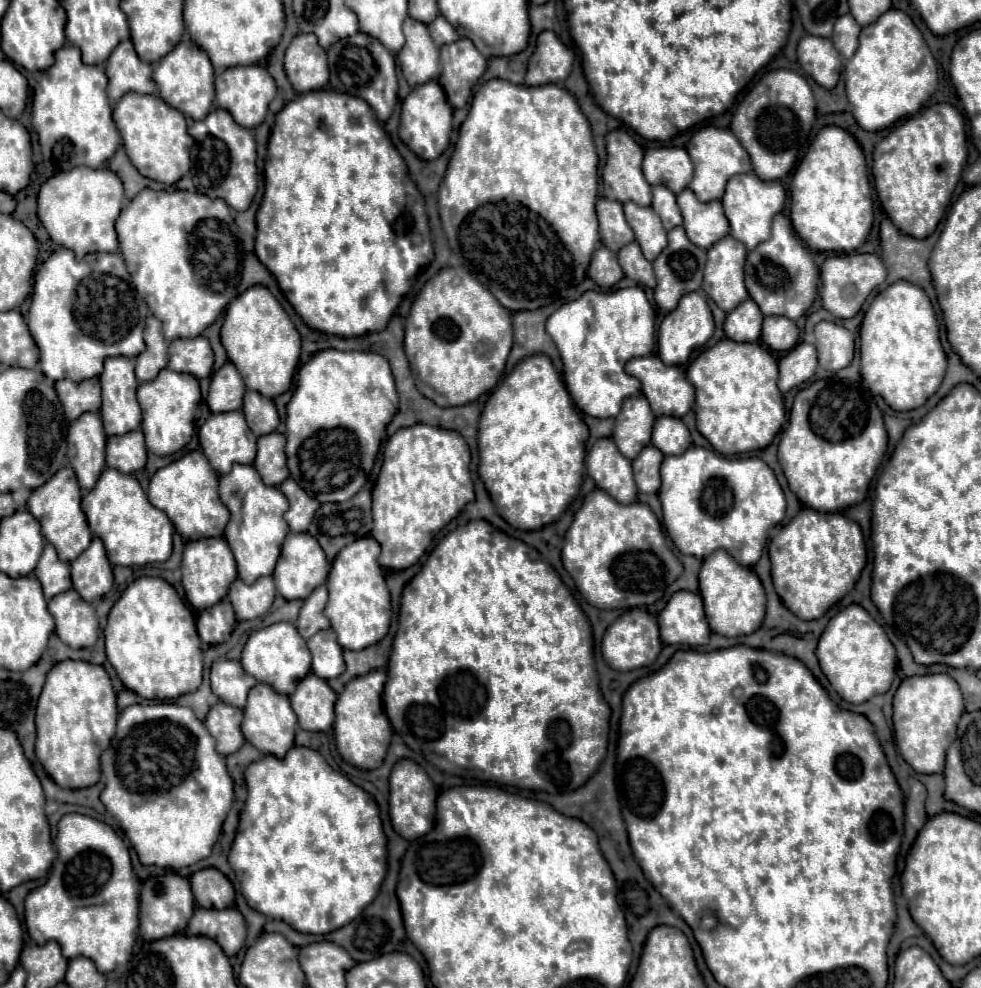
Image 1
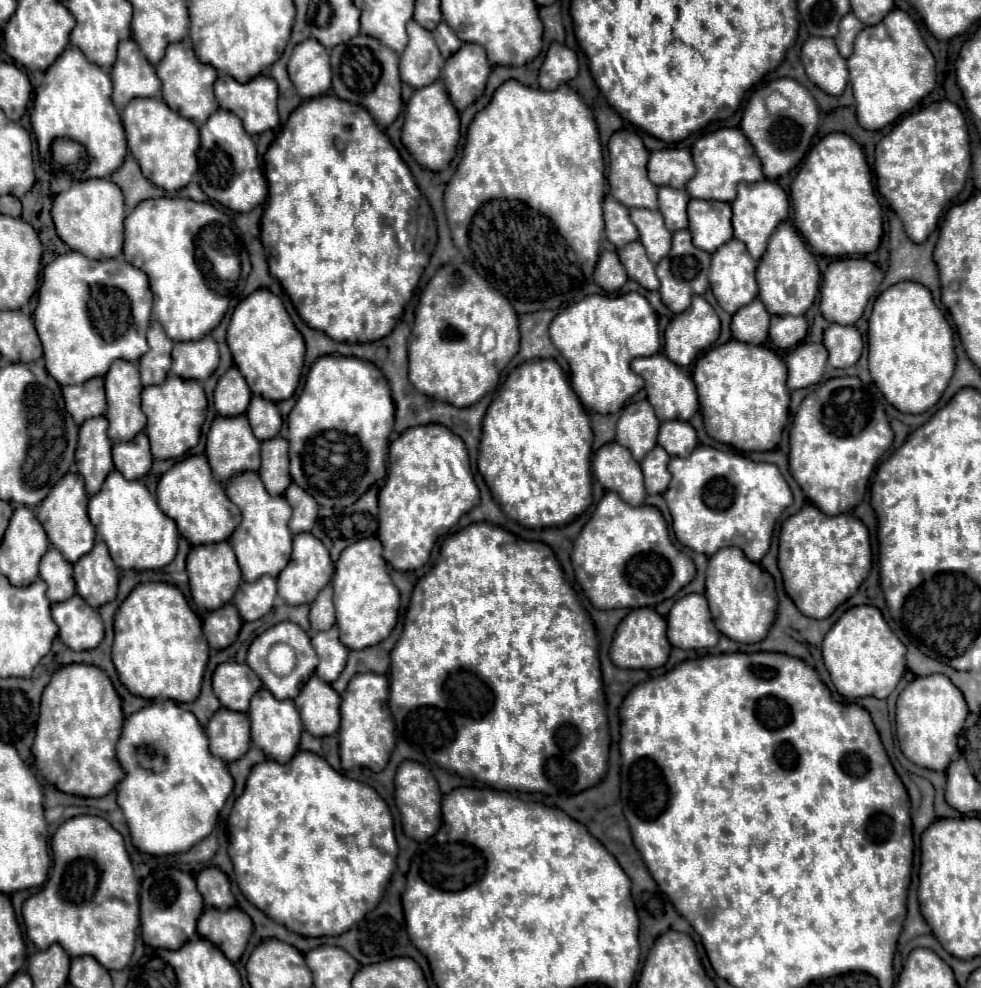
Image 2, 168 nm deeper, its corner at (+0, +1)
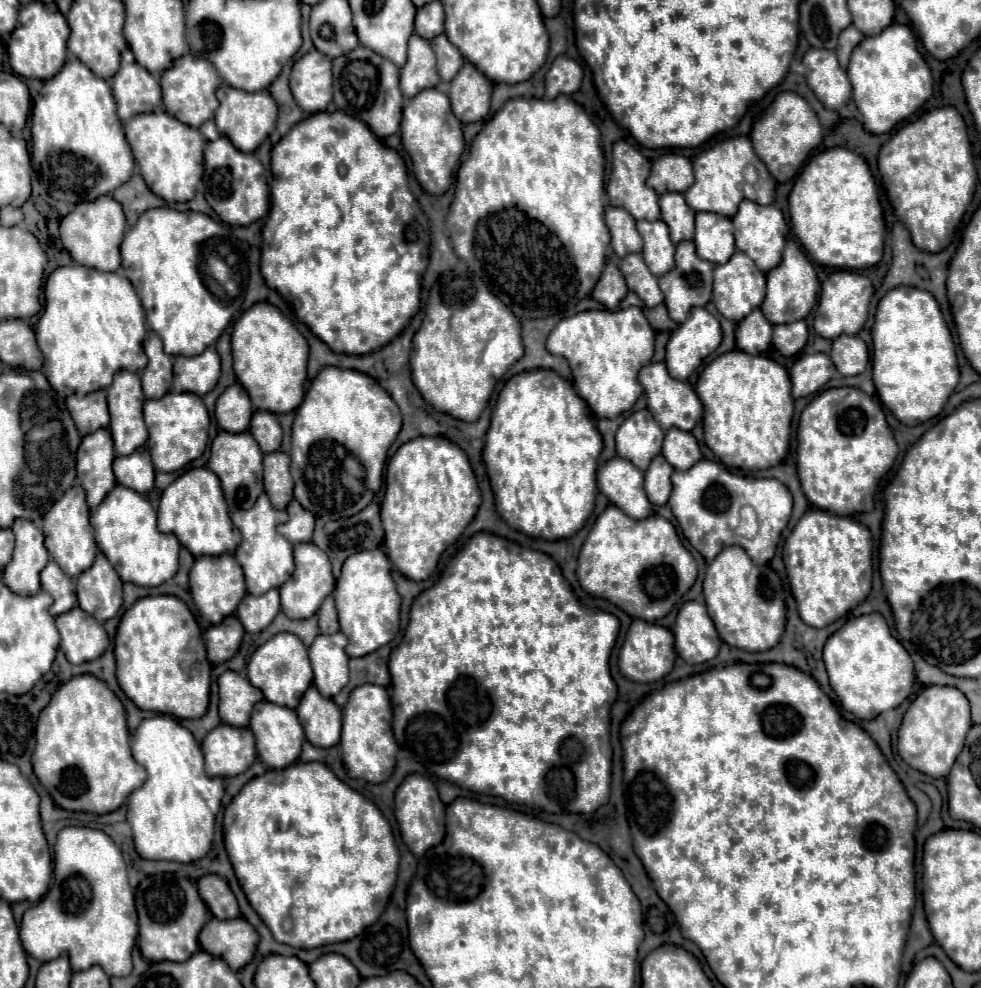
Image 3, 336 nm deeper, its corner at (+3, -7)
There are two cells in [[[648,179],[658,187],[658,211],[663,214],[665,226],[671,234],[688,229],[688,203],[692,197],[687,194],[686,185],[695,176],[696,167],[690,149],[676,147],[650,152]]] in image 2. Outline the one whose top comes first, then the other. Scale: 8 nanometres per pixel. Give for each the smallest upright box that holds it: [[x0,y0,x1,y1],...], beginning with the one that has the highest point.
[[647,147,696,189],[658,186,692,234]]

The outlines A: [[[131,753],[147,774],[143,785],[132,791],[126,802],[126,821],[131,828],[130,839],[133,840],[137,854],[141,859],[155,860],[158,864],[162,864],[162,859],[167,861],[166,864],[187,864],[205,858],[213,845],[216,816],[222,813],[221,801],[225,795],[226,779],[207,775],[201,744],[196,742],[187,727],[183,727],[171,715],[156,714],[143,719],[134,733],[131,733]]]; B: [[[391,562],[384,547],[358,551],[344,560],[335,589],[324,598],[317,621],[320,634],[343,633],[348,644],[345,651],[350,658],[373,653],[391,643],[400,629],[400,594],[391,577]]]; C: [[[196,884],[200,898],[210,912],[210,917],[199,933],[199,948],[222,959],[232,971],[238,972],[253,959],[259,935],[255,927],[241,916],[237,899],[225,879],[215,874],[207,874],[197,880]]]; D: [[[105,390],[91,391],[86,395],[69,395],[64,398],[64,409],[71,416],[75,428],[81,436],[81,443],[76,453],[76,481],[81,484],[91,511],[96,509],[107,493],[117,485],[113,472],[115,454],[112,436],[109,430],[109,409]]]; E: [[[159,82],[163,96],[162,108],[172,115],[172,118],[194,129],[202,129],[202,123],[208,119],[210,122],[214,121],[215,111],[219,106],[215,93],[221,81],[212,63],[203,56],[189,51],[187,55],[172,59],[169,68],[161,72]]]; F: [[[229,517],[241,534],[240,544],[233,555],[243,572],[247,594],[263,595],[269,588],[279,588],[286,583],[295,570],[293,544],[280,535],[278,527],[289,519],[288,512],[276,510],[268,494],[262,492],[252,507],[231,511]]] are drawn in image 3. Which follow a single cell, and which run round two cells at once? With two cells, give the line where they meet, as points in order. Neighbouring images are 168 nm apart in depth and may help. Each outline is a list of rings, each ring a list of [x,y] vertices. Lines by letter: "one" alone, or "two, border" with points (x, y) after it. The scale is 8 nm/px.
A: one
B: two, border (332, 595), (336, 613), (339, 631)
C: two, border (210, 916), (212, 915), (220, 919), (240, 916)
D: two, border (108, 428), (97, 428), (81, 438)
E: one
F: one

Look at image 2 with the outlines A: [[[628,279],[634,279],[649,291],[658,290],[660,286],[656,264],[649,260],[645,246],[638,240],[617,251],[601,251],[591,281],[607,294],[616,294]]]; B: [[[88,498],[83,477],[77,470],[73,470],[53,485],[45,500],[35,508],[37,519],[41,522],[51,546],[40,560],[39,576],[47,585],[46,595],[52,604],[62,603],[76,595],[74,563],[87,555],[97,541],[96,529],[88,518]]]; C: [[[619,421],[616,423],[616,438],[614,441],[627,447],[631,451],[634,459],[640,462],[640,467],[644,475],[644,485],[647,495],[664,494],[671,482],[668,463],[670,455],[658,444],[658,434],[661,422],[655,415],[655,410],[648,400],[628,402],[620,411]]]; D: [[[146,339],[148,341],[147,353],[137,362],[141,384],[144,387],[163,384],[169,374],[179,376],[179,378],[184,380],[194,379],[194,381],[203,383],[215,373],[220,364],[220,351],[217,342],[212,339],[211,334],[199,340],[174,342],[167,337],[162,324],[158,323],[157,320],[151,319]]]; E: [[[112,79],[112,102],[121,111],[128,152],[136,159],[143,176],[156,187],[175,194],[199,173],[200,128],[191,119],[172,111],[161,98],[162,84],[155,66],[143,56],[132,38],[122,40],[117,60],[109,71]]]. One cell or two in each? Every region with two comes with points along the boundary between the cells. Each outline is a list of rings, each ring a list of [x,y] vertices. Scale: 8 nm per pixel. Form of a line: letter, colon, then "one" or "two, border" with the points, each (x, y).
A: two, border (617, 251), (619, 262), (626, 271), (628, 278)
B: two, border (51, 547), (56, 548), (68, 562), (73, 564)
C: two, border (658, 444), (648, 452), (640, 462)
D: two, border (174, 342), (171, 347), (170, 373)
E: two, border (160, 95), (135, 97), (121, 111)

